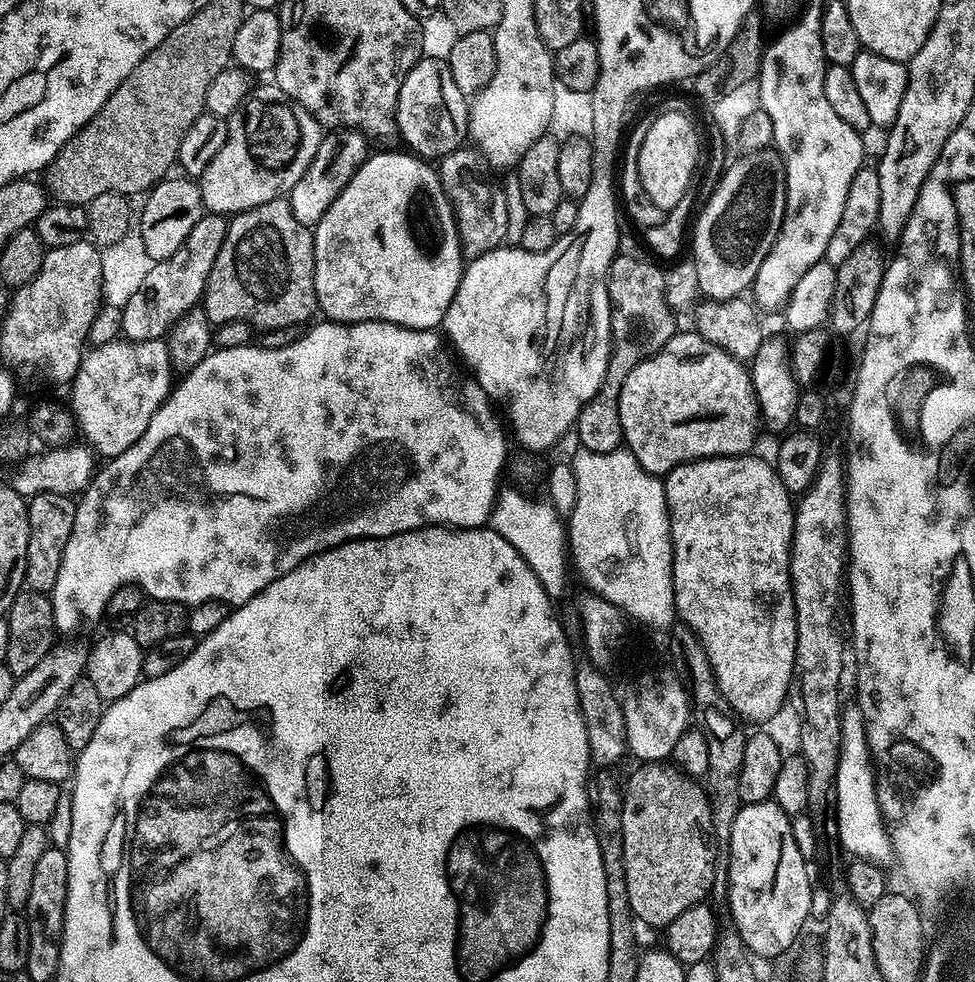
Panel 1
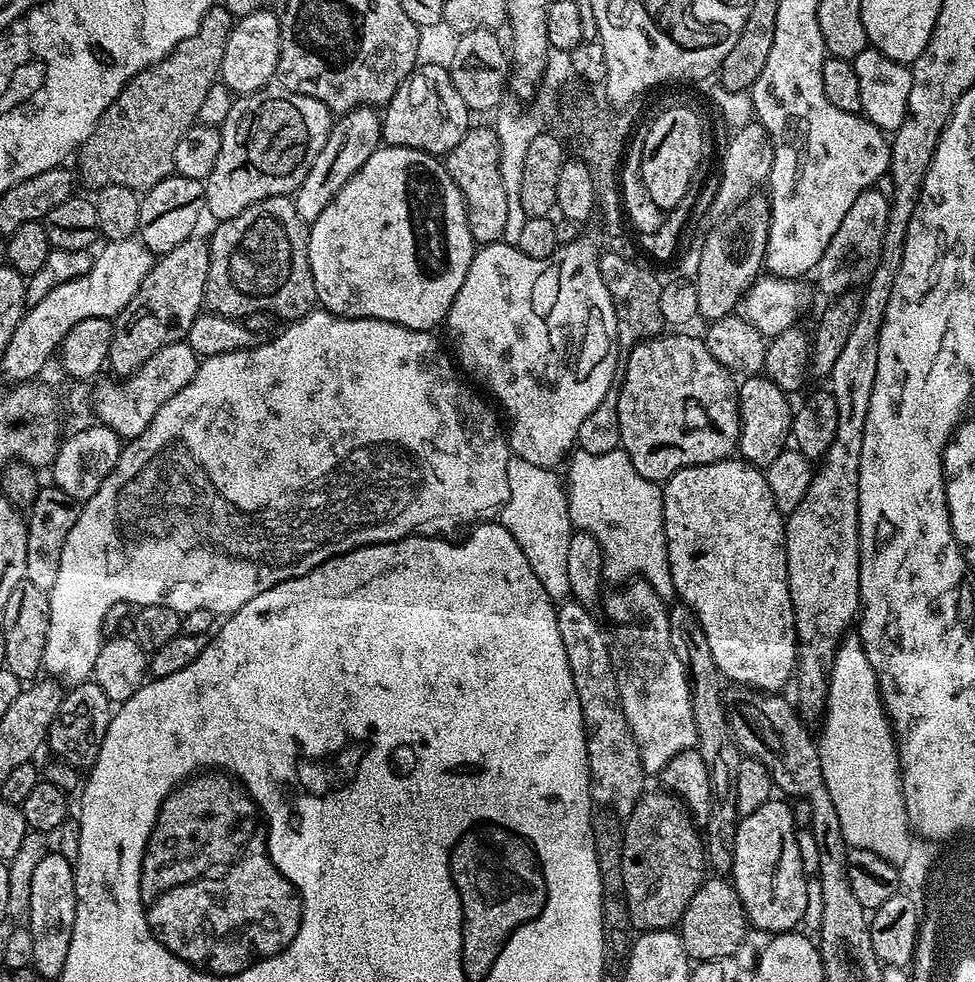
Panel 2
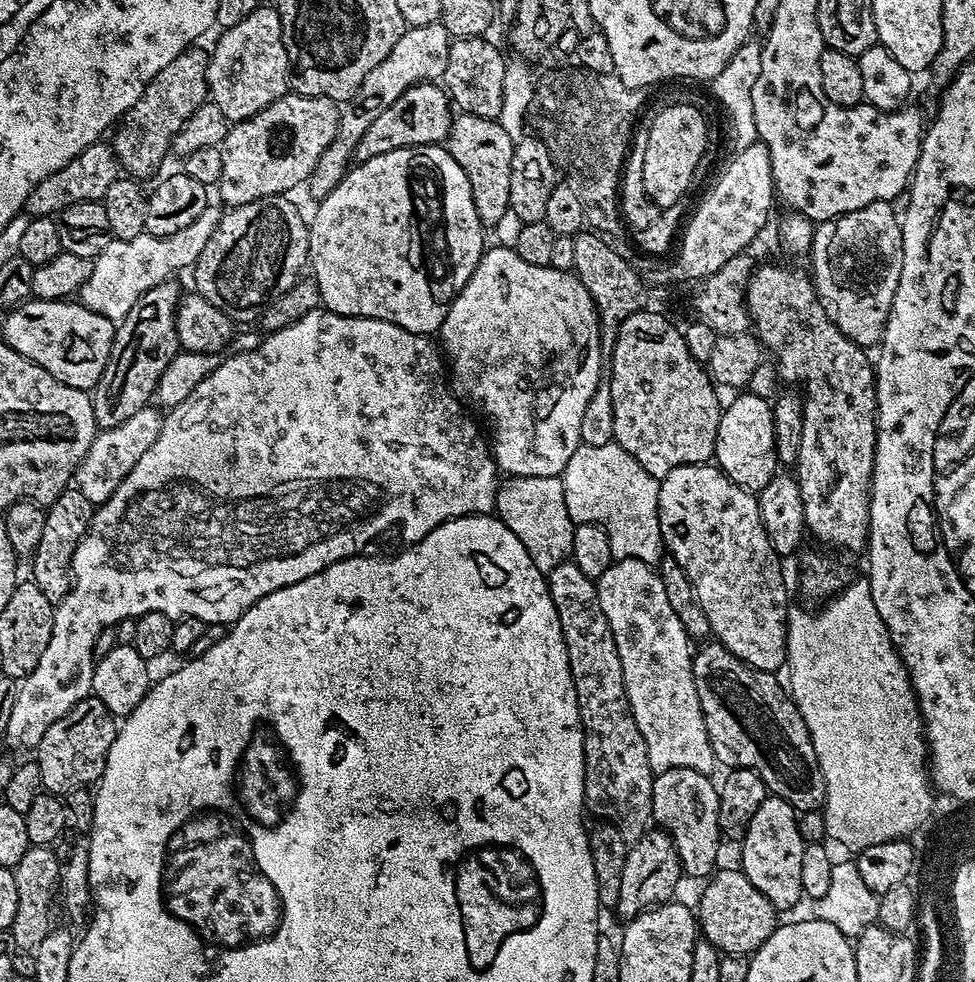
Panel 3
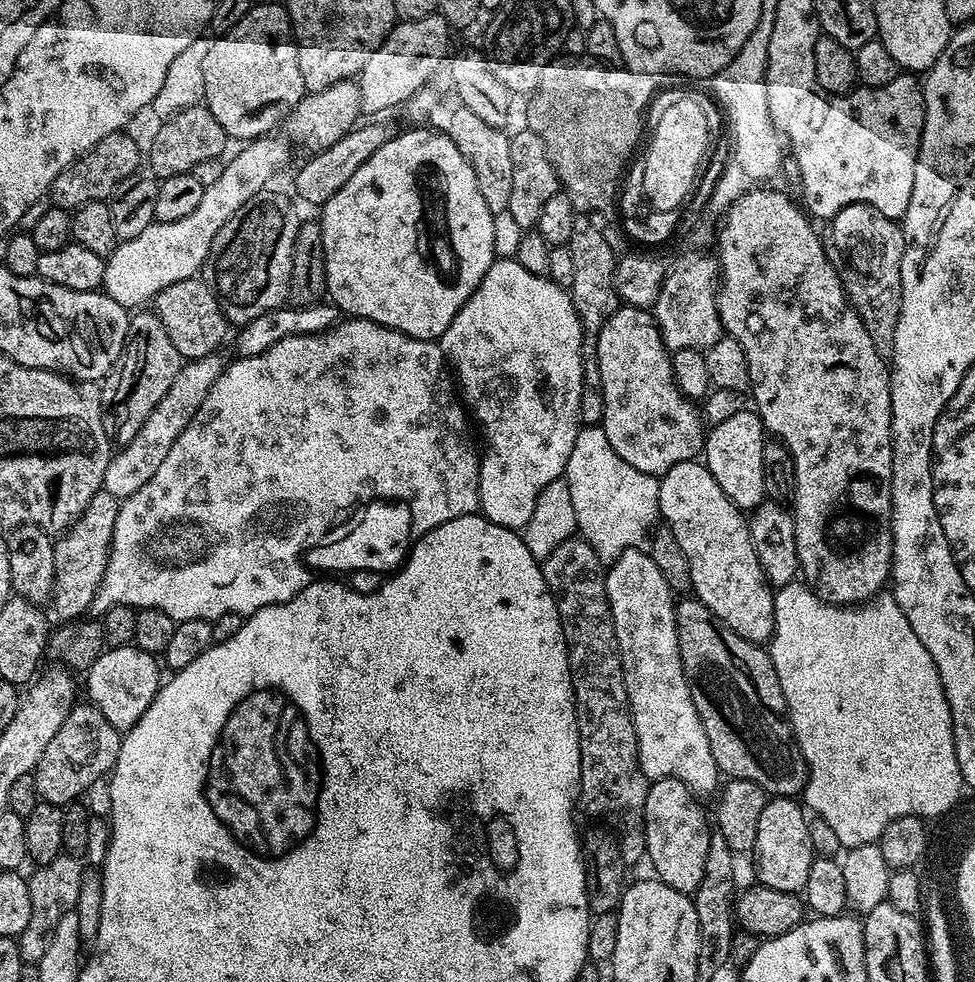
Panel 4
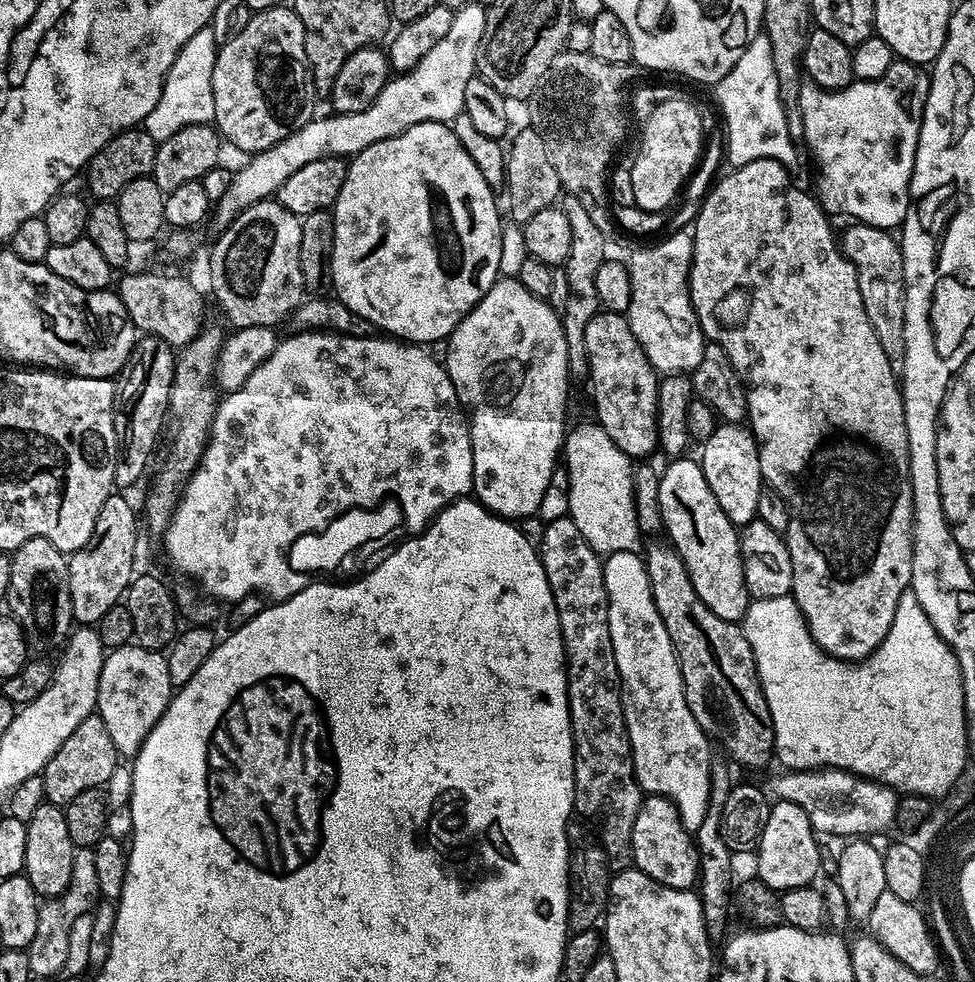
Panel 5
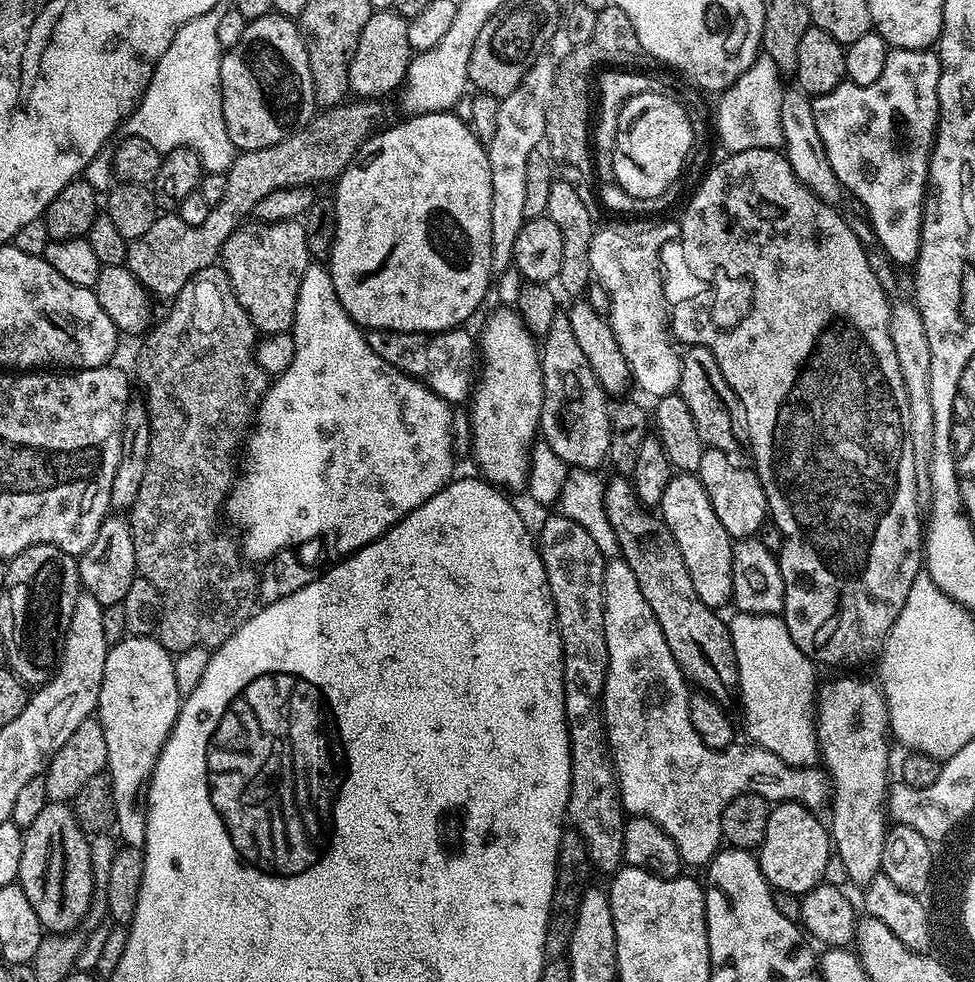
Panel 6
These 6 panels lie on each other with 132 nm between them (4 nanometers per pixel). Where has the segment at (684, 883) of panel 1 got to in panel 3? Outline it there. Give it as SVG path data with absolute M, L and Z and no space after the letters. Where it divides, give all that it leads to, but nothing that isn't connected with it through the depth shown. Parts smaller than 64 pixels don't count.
M649 830L644 833L643 838L634 845L631 845L626 854L626 866L622 866L622 891L618 894L618 902L615 906L615 913L621 923L628 923L638 914L648 911L650 908L657 908L659 904L667 904L673 899L676 887L682 881L682 869L680 859L676 853L674 842L663 830Z

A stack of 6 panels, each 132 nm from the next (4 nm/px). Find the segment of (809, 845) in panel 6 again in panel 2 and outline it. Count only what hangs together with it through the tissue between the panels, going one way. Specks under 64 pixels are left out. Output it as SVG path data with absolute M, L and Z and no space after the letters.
M783 799L767 800L754 814L743 817L736 825L736 841L734 842L734 862L730 879L736 886L736 893L748 916L748 923L753 929L767 934L779 934L793 931L803 921L807 904L808 880L802 870L802 862L798 858L798 831L792 819L792 809Z

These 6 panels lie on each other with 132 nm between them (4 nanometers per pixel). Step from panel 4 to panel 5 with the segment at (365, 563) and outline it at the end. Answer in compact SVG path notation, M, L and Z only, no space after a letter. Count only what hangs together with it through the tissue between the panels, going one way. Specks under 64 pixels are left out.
M391 498L373 508L351 508L332 520L324 529L302 535L292 543L287 556L288 565L301 576L307 576L310 572L334 570L358 548L371 540L386 537L392 530L399 529L403 522L404 512L400 504Z

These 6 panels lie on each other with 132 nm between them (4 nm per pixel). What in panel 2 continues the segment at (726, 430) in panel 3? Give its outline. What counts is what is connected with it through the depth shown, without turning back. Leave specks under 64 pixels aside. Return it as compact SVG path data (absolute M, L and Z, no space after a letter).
M761 374L747 377L739 385L740 397L740 443L738 452L747 463L758 469L766 470L778 454L786 450L784 439L789 439L792 430L794 408L788 405L789 393L780 389L774 381Z

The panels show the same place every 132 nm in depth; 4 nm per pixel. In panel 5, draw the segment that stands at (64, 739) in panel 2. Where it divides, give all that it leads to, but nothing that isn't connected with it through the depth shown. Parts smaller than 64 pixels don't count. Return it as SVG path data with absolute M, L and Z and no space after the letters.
M99 714L82 718L74 734L70 734L70 738L66 738L62 746L58 746L54 758L50 758L50 762L44 767L42 775L45 801L63 806L78 798L82 790L104 786L104 783L115 774L116 763L118 763L116 747L106 730L106 722L102 722Z

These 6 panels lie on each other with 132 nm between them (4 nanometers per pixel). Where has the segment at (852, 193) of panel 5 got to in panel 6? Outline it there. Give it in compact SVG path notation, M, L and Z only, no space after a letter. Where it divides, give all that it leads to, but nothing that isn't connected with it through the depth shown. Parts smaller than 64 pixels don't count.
M897 48L889 51L882 78L870 82L870 86L845 82L812 100L815 125L818 126L818 133L834 174L843 187L849 193L852 191L857 202L865 208L863 211L877 234L878 242L896 266L915 265L920 253L922 218L928 188L928 159L932 156L936 122L940 119L939 81L940 57L935 51Z

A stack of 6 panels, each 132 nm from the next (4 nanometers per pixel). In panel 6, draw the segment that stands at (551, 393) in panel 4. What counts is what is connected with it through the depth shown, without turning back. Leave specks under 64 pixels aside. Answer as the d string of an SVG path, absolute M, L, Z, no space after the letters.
M508 306L497 309L485 322L484 333L478 336L482 367L470 393L472 452L480 467L479 475L489 484L501 490L523 489L532 467L532 451L538 440L544 402L541 349L519 312Z

